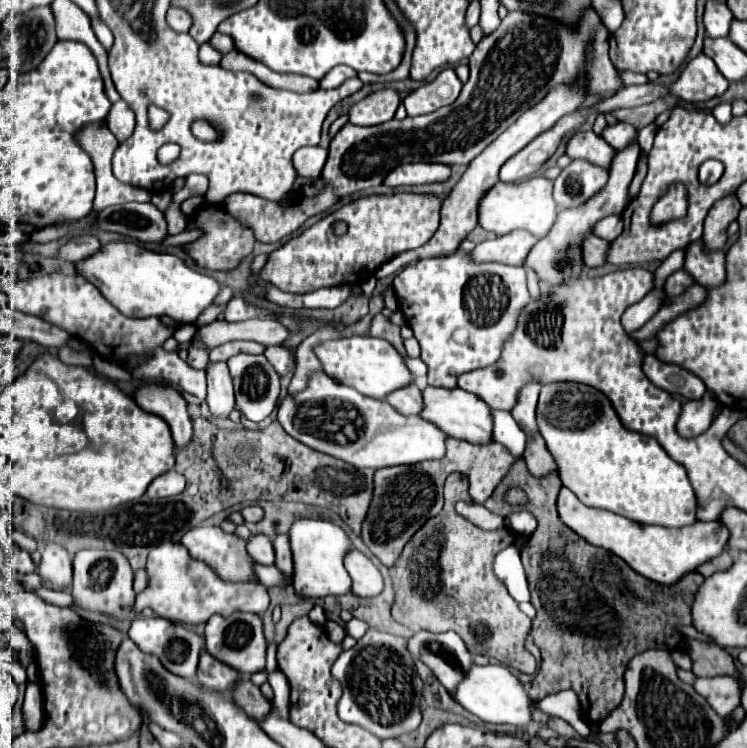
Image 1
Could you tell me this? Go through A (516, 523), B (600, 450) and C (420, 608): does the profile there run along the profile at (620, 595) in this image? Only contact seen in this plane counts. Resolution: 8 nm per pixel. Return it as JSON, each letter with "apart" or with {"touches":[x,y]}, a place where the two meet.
{"A":{"touches":[530,512]},"B":{"touches":[559,478]},"C":{"touches":[530,629]}}

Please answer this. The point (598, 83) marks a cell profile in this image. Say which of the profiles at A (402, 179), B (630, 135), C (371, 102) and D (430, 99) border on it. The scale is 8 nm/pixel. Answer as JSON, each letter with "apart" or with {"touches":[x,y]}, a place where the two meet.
{"A":{"touches":[415,162]},"B":"apart","C":{"touches":[369,125]},"D":{"touches":[439,108]}}

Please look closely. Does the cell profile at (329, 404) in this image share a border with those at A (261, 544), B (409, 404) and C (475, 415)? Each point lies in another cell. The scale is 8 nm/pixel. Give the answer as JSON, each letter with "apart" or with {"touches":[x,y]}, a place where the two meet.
{"A":"apart","B":{"touches":[398,411]},"C":{"touches":[436,424]}}

